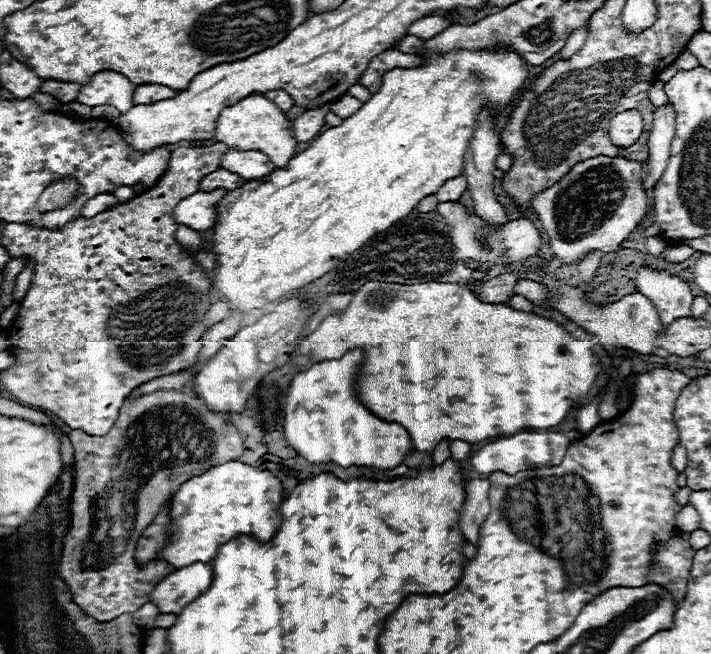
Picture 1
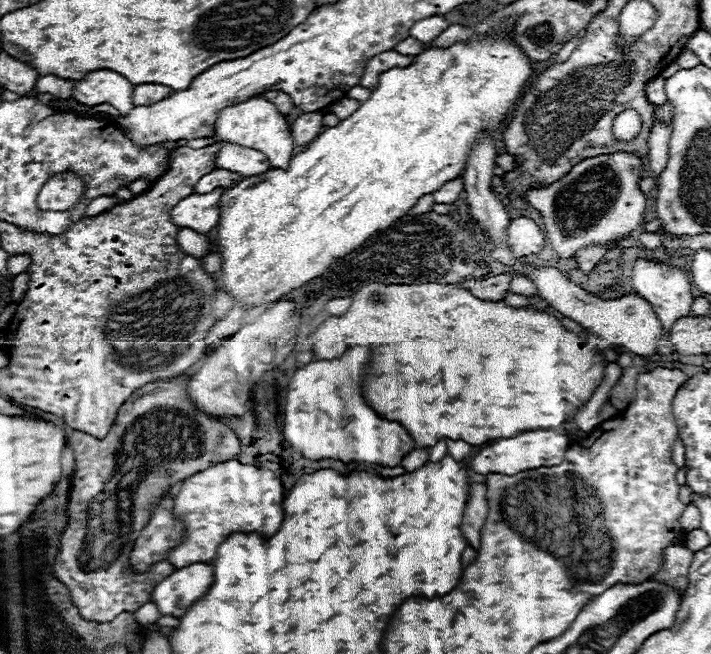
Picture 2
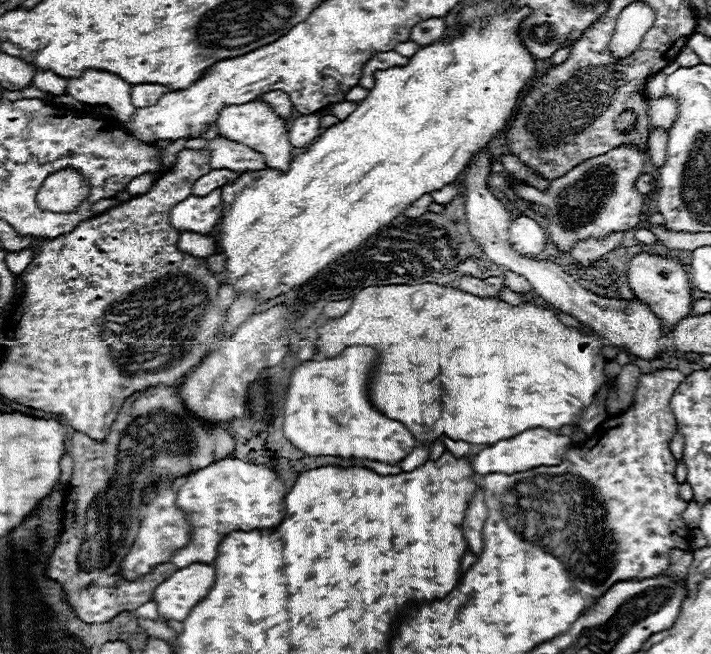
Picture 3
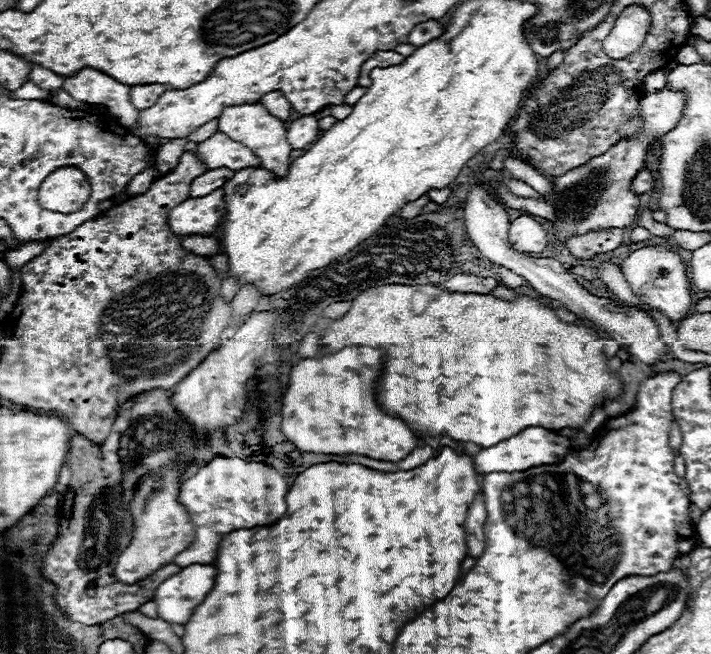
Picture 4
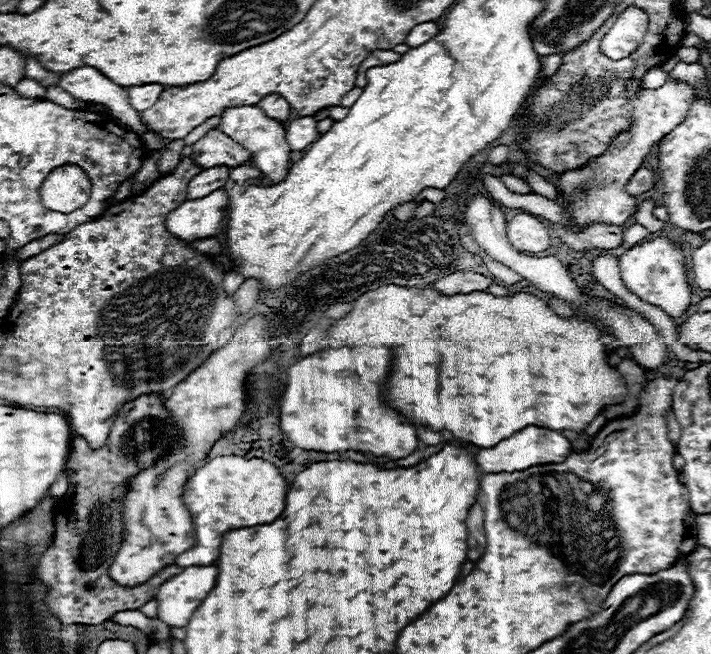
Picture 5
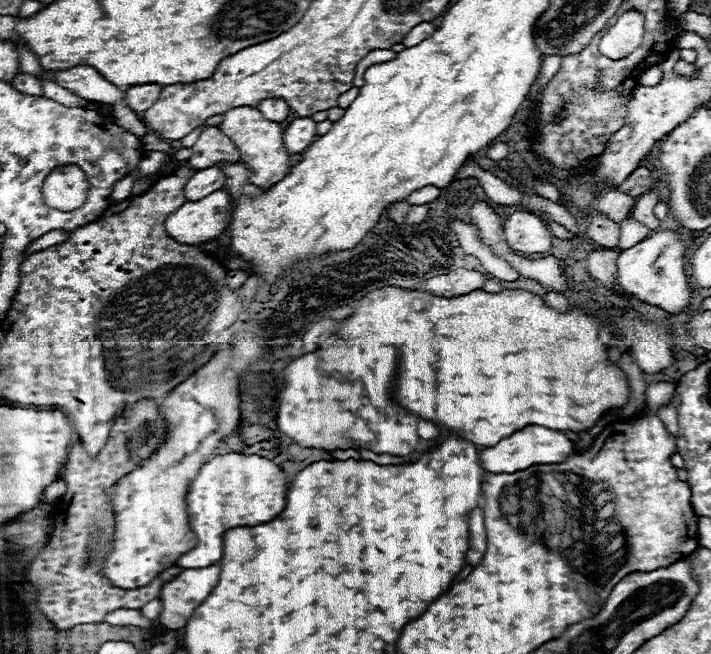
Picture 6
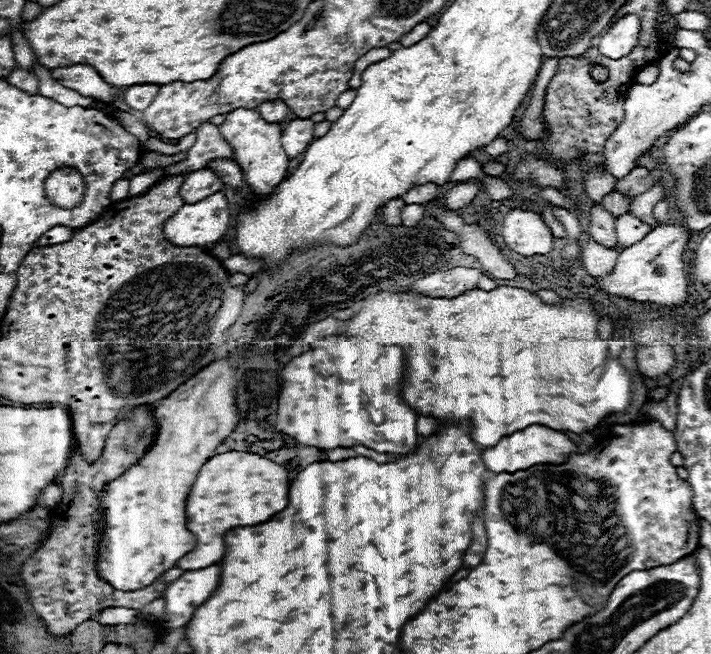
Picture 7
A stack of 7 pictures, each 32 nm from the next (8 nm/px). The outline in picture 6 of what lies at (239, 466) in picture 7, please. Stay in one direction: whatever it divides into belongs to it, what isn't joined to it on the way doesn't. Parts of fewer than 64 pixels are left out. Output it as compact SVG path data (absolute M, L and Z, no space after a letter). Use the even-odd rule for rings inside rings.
M246 454L214 456L206 462L188 486L186 506L198 544L176 562L180 568L204 568L220 560L222 534L236 526L256 526L272 521L286 507L286 474L270 460Z

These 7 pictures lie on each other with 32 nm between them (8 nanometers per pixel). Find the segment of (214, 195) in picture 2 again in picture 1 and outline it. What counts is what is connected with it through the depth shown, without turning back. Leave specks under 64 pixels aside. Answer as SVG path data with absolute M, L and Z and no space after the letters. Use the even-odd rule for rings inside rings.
M224 188L212 190L212 192L196 192L188 198L184 198L176 208L174 208L174 220L176 224L190 226L192 230L204 232L210 230L214 224L214 208L226 194Z

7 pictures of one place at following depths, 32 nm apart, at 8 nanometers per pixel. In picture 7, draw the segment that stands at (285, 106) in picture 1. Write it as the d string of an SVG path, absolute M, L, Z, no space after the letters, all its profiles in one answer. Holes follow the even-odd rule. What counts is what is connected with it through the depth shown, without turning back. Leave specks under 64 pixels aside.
M268 100L268 102L262 102L256 110L262 114L262 118L264 118L266 122L274 122L274 124L284 122L286 116L288 116L288 112L290 112L288 106L286 106L282 100Z

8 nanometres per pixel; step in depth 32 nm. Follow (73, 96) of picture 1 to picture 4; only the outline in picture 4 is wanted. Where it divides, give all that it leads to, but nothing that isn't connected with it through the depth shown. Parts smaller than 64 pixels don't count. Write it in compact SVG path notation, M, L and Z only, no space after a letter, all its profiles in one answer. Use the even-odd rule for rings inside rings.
M32 64L30 80L32 80L36 86L40 86L40 88L44 88L44 90L48 90L48 92L50 92L50 90L60 90L60 88L62 88L62 82L64 82L62 76L54 74L54 72L50 72L50 70L42 70L40 66L34 66L34 64Z

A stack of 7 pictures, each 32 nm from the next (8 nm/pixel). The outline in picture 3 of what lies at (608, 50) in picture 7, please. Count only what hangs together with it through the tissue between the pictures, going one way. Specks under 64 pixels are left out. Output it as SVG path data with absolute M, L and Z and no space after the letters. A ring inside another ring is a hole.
M646 2L628 4L618 16L618 30L610 42L610 50L618 56L630 54L630 50L638 48L642 36L654 24L654 10Z

